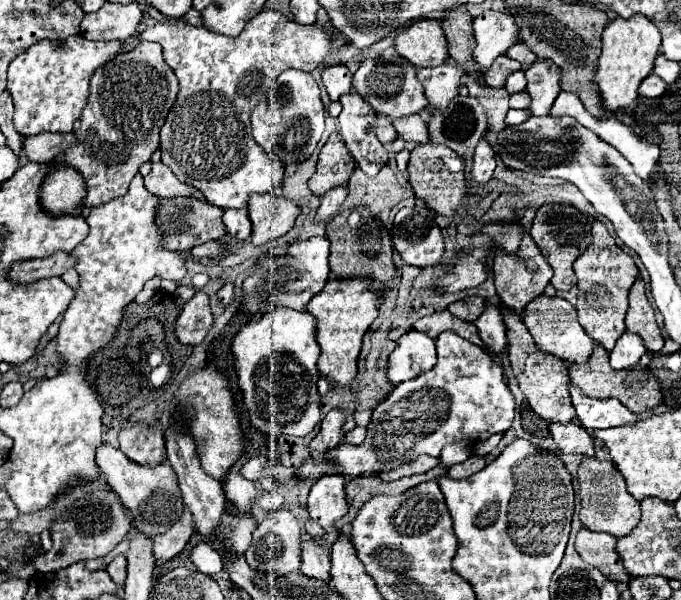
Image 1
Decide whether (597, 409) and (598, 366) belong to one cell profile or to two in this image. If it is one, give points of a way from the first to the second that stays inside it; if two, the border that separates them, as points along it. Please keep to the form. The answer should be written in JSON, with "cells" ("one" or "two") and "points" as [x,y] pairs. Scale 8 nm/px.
{"cells":"two","points":[[584,395],[603,400],[616,398],[624,407],[637,414],[656,408],[662,403]]}

